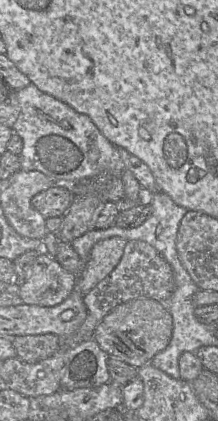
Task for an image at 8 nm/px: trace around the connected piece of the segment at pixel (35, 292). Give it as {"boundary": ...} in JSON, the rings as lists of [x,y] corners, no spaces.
{"boundary":[[[42,251],[25,282],[17,287],[17,293],[25,304],[53,307],[68,298],[75,284],[76,276]]]}

